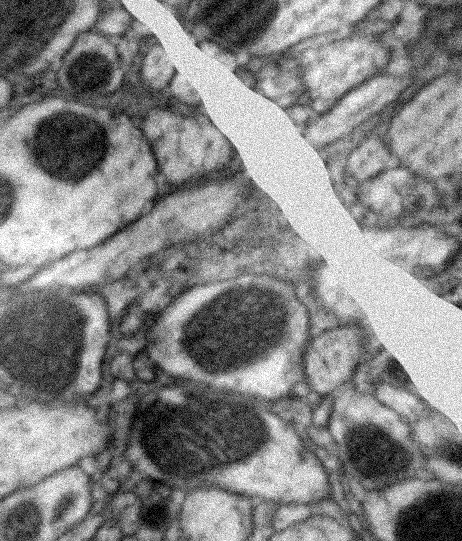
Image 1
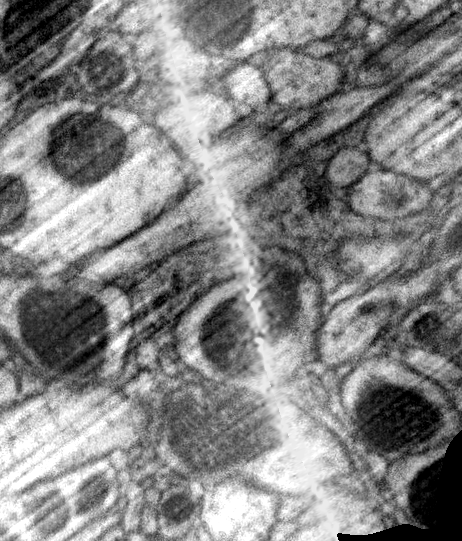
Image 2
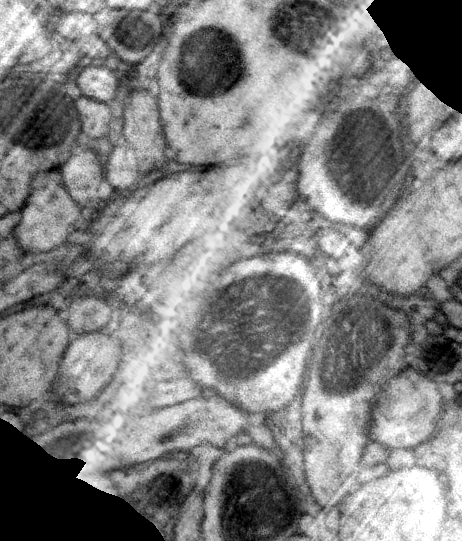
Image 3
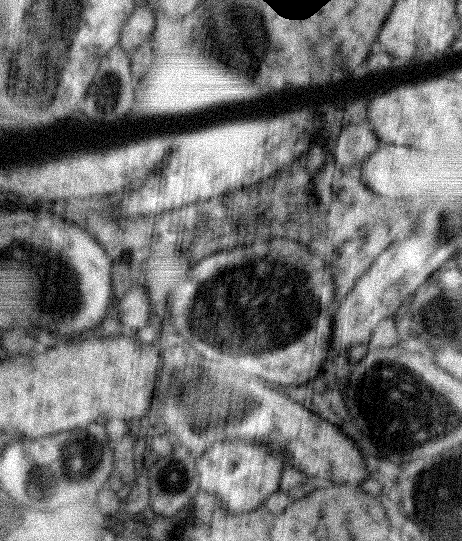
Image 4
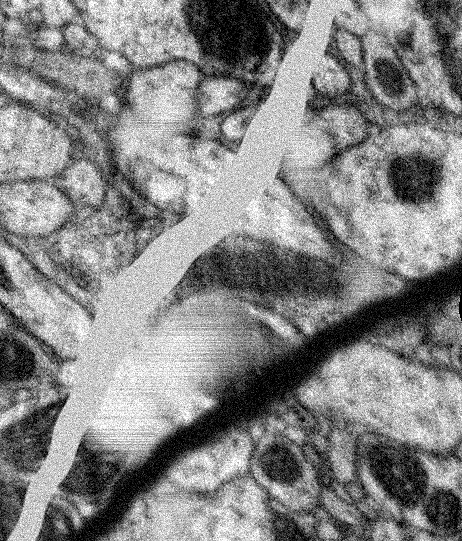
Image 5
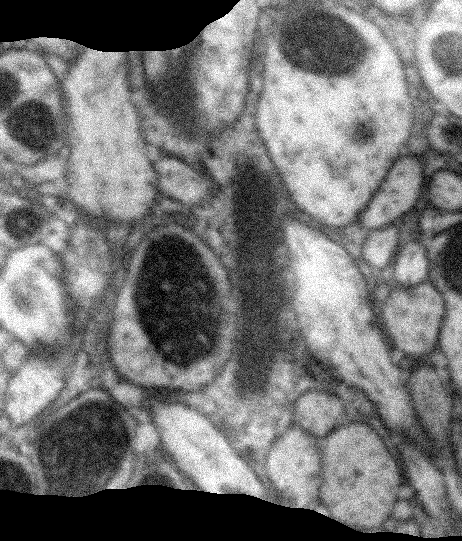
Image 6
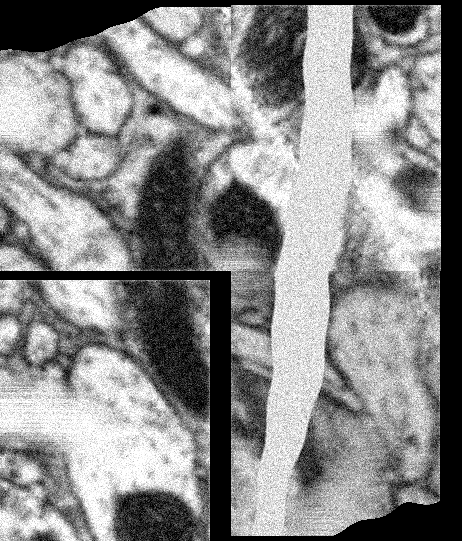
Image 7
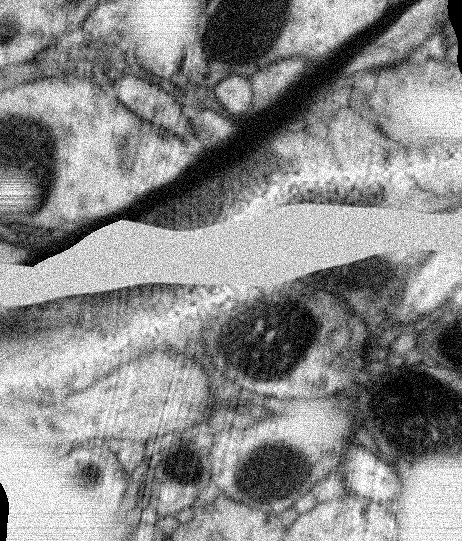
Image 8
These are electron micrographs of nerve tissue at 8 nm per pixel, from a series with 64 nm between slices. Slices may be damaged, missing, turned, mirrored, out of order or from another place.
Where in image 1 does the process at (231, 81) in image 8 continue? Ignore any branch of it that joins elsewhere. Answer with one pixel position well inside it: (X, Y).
(277, 82)

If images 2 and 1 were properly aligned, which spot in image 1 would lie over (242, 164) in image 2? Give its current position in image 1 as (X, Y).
(224, 200)

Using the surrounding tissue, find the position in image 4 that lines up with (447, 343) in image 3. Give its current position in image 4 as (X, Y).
(154, 479)

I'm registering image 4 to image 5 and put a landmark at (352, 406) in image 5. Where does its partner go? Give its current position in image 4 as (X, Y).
(109, 400)

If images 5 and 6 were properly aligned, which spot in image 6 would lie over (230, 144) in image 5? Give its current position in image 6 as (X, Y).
(359, 262)

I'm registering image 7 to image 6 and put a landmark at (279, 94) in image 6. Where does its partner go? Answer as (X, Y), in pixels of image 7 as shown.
(179, 467)

